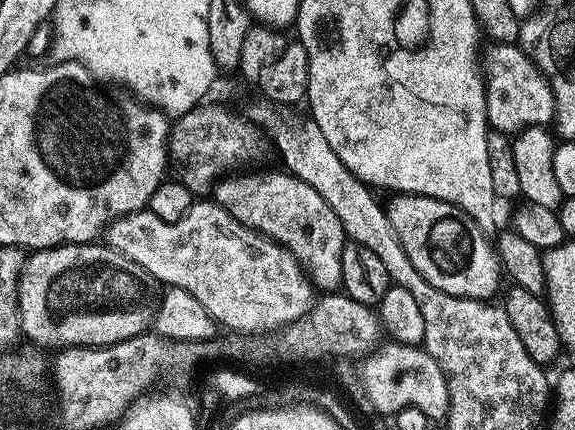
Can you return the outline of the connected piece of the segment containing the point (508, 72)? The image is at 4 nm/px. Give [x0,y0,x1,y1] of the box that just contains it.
[486,44,556,136]

